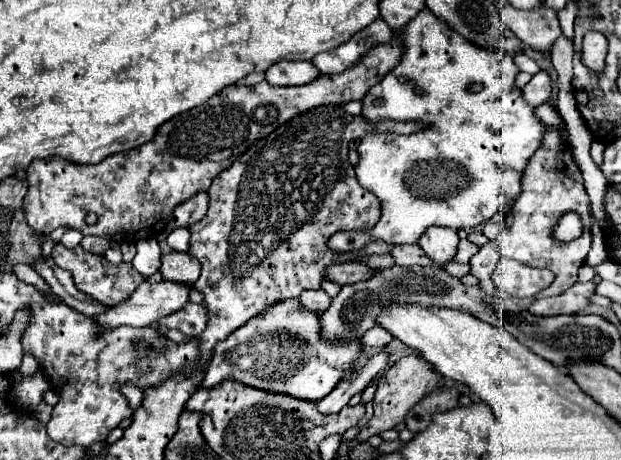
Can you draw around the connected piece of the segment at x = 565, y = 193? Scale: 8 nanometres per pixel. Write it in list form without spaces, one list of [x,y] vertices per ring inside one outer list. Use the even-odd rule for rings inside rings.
[[[548,127],[548,131],[544,131],[542,145],[530,157],[530,163],[524,171],[522,193],[514,201],[512,211],[506,215],[506,221],[512,223],[512,219],[514,219],[514,223],[510,225],[510,229],[504,229],[496,241],[490,241],[484,247],[480,247],[480,251],[470,259],[470,267],[472,267],[470,273],[480,279],[480,287],[486,293],[496,295],[496,285],[494,285],[492,273],[496,269],[496,261],[506,257],[506,259],[522,261],[528,267],[546,267],[546,269],[554,271],[556,279],[562,281],[562,287],[574,285],[576,277],[578,277],[578,269],[584,265],[586,255],[590,251],[590,243],[592,243],[590,207],[588,205],[590,205],[590,199],[584,189],[582,171],[570,153],[570,145],[562,139],[560,131]],[[566,209],[574,209],[582,215],[584,233],[580,239],[576,239],[572,243],[558,243],[556,239],[550,237],[550,229]]]

